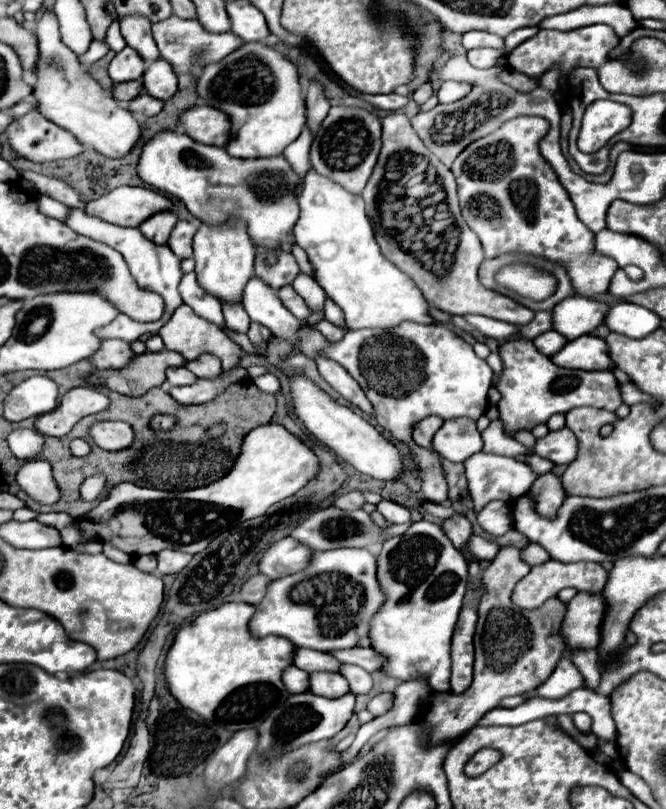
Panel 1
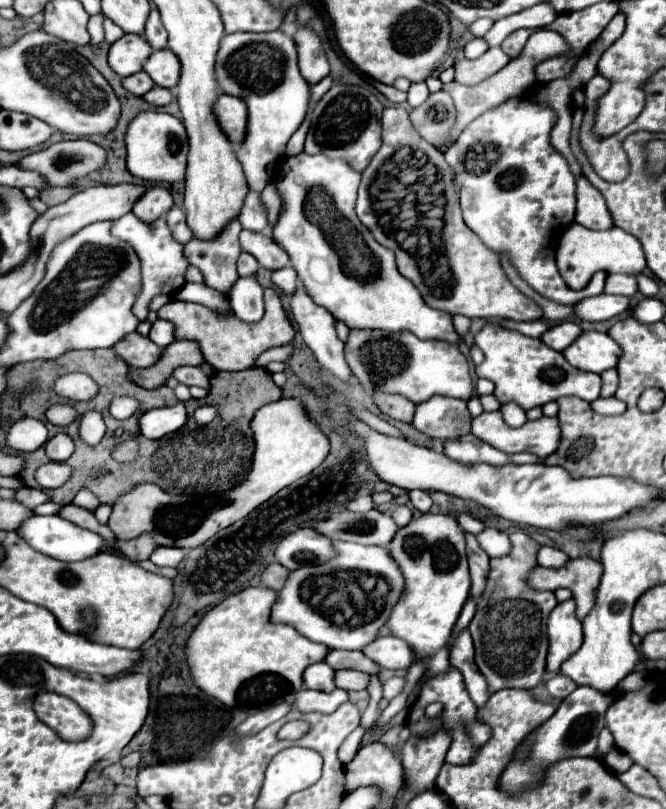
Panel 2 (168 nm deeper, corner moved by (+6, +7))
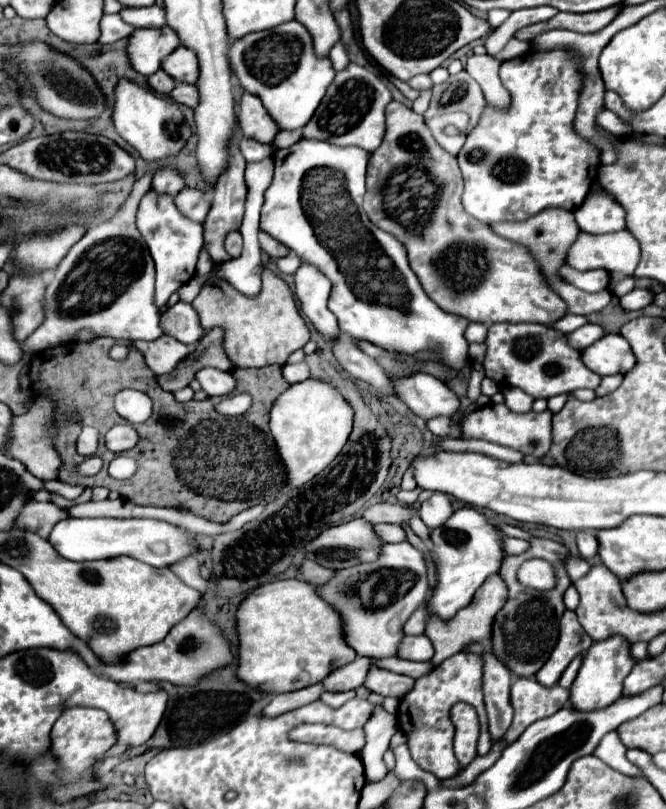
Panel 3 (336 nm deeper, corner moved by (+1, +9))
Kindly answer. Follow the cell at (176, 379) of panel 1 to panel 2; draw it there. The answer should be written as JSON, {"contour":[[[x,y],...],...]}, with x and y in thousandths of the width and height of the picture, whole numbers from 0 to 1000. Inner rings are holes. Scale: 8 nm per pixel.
{"contour":[[[269,454],[260,459],[260,466],[275,476],[296,476],[305,481],[317,481],[314,466],[299,454]]]}

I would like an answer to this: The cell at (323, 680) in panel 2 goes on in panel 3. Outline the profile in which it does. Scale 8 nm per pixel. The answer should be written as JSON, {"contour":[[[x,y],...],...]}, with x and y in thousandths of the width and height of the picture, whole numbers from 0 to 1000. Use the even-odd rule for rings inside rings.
{"contour":[[[535,812],[529,820],[505,824],[486,842],[489,854],[523,854],[535,852],[547,844],[547,837],[556,827],[556,817],[550,812]]]}

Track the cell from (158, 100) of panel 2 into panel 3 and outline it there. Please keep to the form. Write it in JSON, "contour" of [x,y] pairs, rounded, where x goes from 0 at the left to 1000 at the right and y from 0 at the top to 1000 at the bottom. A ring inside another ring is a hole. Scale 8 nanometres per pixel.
{"contour":[[[267,103],[267,105],[255,112],[255,120],[258,120],[264,127],[282,130],[282,132],[294,132],[294,127],[297,127],[297,112],[294,112],[294,105]]]}

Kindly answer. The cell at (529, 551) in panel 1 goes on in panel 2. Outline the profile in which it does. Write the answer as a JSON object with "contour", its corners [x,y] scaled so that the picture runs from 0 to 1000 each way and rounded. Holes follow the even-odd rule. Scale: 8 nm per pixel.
{"contour":[[[812,676],[809,689],[806,689],[806,693],[809,693],[812,701],[827,701],[827,703],[845,701],[854,691],[857,691],[857,689],[854,689],[848,681],[833,679],[833,676]]]}

